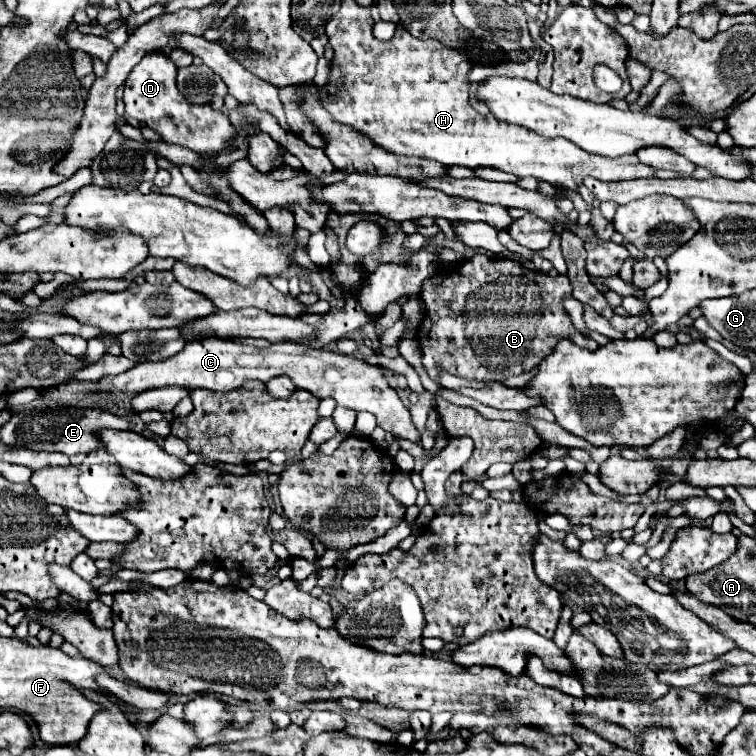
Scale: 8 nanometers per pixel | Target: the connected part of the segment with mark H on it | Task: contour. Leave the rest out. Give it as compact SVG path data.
M344 1L340 11L326 25L326 35L334 49L328 83L316 85L314 81L308 81L302 83L302 91L316 95L334 121L350 125L354 131L366 135L374 145L396 155L434 159L440 161L444 167L454 167L454 165L462 165L470 169L490 167L504 173L514 173L518 177L544 179L552 185L562 185L568 189L576 189L578 185L582 185L582 179L588 175L600 181L624 181L624 179L640 179L654 175L654 169L642 165L636 155L626 155L616 159L594 157L594 153L586 153L584 149L578 149L574 143L566 141L564 137L548 139L538 133L532 133L526 127L502 123L492 113L490 115L476 113L468 101L470 97L468 73L472 69L472 61L466 55L448 49L434 39L428 41L416 39L399 25L390 41L378 41L372 35L372 27L374 21L366 7L360 7L356 1Z

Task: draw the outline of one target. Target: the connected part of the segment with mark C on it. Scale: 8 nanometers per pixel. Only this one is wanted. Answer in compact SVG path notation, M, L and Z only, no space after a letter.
M204 339L188 343L182 353L176 353L166 361L136 363L136 367L128 369L126 373L120 373L116 377L104 377L96 383L70 381L68 385L60 385L58 389L48 389L44 395L52 397L64 407L84 405L86 401L90 401L90 405L96 405L100 399L122 403L154 387L174 385L186 389L206 387L212 391L232 391L242 387L246 381L258 379L266 383L278 375L288 375L298 389L306 389L320 399L334 397L338 405L344 405L354 411L368 411L376 417L378 427L382 427L386 433L392 433L400 439L408 439L412 443L420 443L420 433L410 419L410 411L406 409L398 393L388 385L378 365L368 365L352 355L342 355L328 349L310 349L298 343L274 343L268 347L254 347L222 339Z

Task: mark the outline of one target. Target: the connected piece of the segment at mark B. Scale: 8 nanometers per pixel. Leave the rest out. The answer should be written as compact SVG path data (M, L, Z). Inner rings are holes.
M474 255L454 271L426 280L428 284L422 285L420 294L426 310L416 337L420 341L422 363L430 379L438 381L440 371L446 371L478 383L502 383L510 375L520 375L522 369L532 369L536 361L542 361L554 351L560 339L570 339L580 347L586 345L586 349L598 347L596 341L574 329L562 307L564 295L572 293L566 275L540 275L538 283L530 281L530 277L506 277L500 281L502 285L490 285L492 291L486 291L486 295L482 291L482 299L470 299L464 313L467 296L478 291L483 284L497 282L499 273L522 275L525 271L520 263L510 259ZM496 287L500 287L502 297L496 297Z

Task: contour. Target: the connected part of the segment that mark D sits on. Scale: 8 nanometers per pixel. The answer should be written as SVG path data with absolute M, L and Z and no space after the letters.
M148 53L142 61L130 71L124 85L124 103L126 113L136 121L146 121L150 129L154 129L166 143L184 145L196 153L202 151L218 151L226 145L228 139L234 137L234 127L228 121L228 115L222 111L214 111L210 103L192 105L176 85L178 67L170 57L160 53Z

